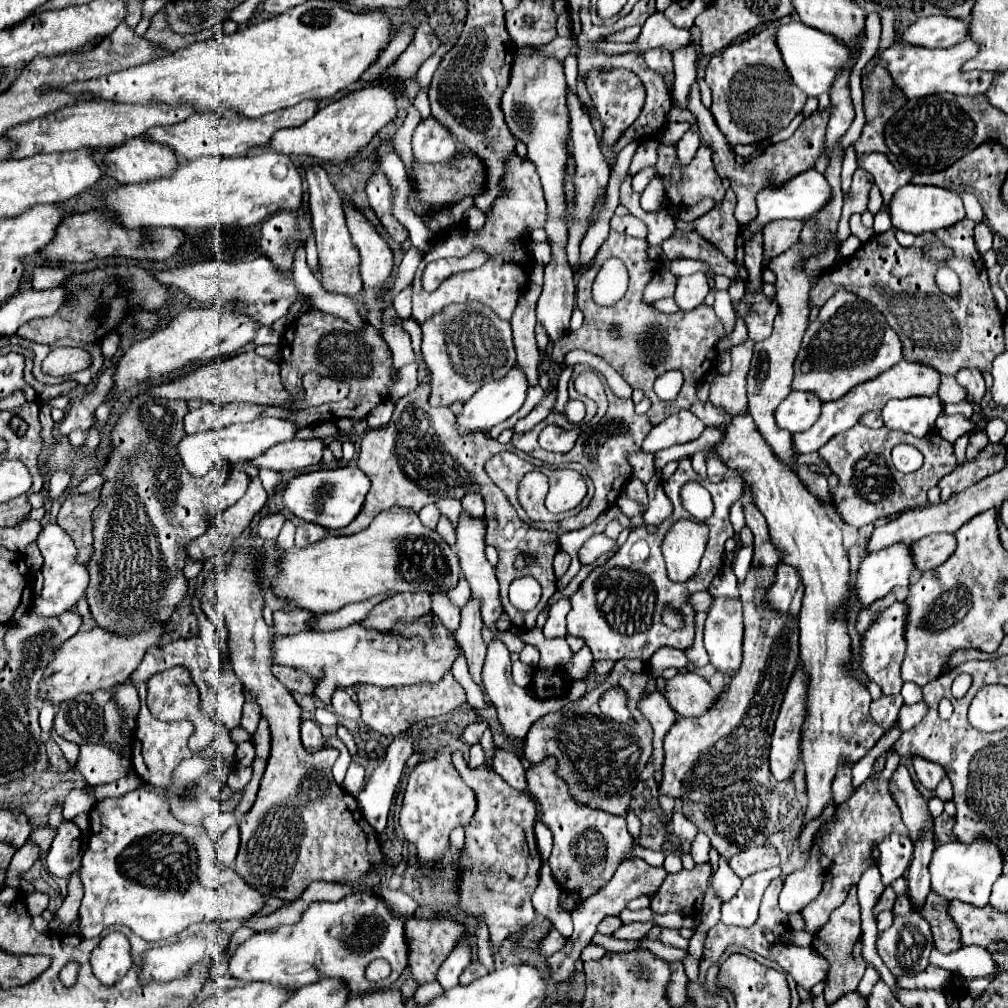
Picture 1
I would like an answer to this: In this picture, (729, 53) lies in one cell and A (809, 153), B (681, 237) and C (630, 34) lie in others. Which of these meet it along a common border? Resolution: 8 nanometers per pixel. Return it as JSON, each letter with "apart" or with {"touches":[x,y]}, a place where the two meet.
{"A":{"touches":[719,128]},"B":"apart","C":"apart"}

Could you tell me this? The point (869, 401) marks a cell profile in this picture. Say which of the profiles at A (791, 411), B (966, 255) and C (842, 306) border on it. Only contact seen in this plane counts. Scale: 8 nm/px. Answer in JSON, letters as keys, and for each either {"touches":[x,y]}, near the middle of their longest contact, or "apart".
{"A":{"touches":[813,424]},"B":{"touches":[924,364]},"C":{"touches":[863,381]}}

